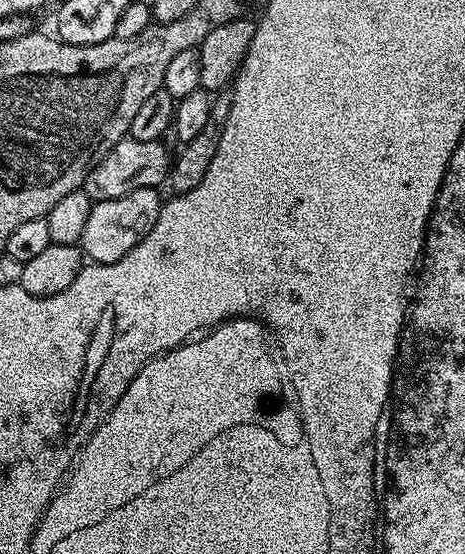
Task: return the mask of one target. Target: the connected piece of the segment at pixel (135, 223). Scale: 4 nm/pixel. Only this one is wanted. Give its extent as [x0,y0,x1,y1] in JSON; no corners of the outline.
[79,187,163,263]

